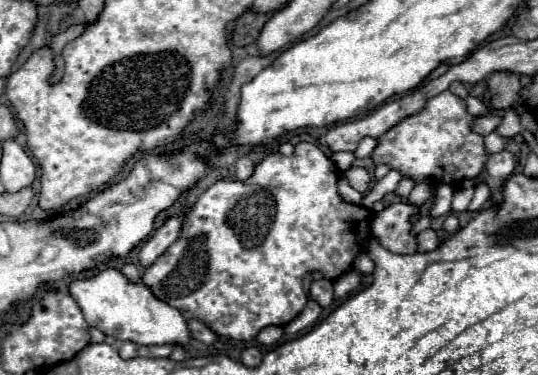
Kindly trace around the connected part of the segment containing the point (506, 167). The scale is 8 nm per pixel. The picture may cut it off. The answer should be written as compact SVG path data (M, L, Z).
M443 91L437 97L429 99L425 107L399 121L385 135L377 139L377 147L373 151L373 163L385 163L391 169L399 171L403 177L413 181L441 181L459 185L463 179L477 179L481 171L487 171L487 179L483 179L491 189L491 203L501 205L503 201L503 185L513 175L517 159L509 151L487 153L483 145L483 135L473 131L473 123L477 117L467 113L465 99L453 95L451 91Z

